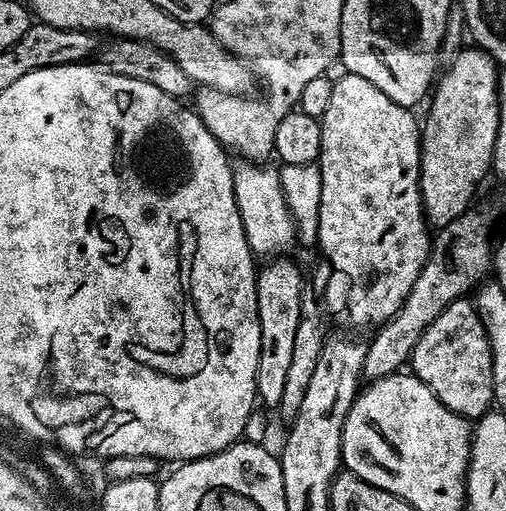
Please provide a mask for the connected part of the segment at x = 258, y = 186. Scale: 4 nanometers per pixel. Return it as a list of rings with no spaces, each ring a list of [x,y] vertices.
[[[240,164],[232,172],[234,196],[238,212],[242,216],[244,231],[253,255],[280,256],[296,242],[296,232],[292,229],[292,217],[288,214],[286,200],[282,196],[279,173],[268,164]]]

